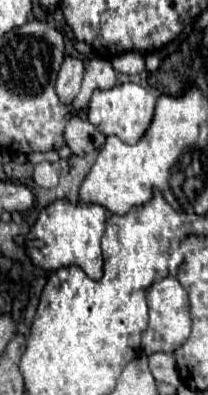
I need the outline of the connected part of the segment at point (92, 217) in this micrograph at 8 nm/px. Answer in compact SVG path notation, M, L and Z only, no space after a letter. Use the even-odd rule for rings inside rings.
M57 200L41 210L35 226L29 232L29 240L43 240L45 248L35 250L27 248L31 260L45 270L59 270L63 266L79 266L93 280L103 276L103 254L101 254L101 238L105 234L107 210L99 204L69 204L67 200Z

